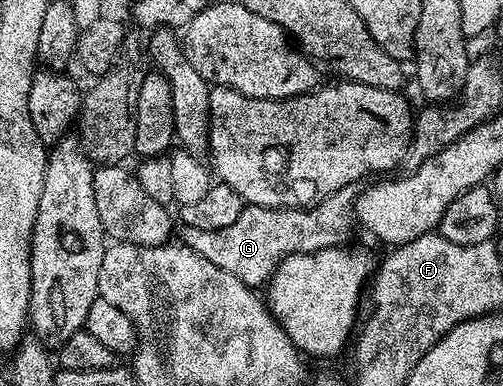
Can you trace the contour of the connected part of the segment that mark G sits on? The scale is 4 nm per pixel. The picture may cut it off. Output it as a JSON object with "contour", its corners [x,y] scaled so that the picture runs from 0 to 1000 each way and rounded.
{"contour":[[[696,484],[650,508],[610,539],[543,539],[489,531],[457,585],[437,596],[362,588],[362,630],[423,679],[437,697],[467,710],[501,746],[529,738],[545,699],[581,655],[632,653],[636,645],[688,635],[706,593],[706,518]]]}

